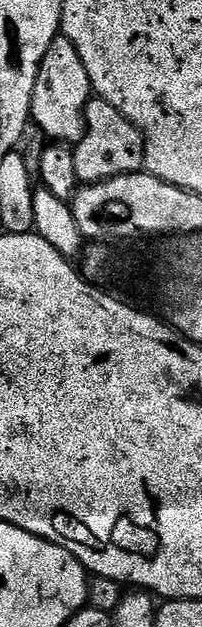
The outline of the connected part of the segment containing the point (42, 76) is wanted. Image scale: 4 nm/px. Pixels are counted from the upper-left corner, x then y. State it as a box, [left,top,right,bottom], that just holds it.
[32,36,92,144]

